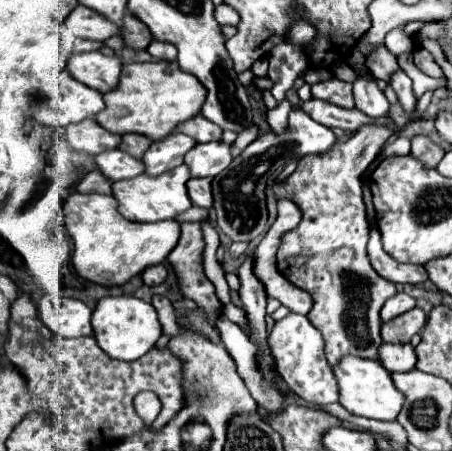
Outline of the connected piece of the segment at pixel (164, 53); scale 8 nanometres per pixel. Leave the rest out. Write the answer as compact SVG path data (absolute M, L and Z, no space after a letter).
M153 40L147 48L147 52L155 58L155 60L175 60L177 56L177 48L173 44L167 44L167 42L157 42Z

